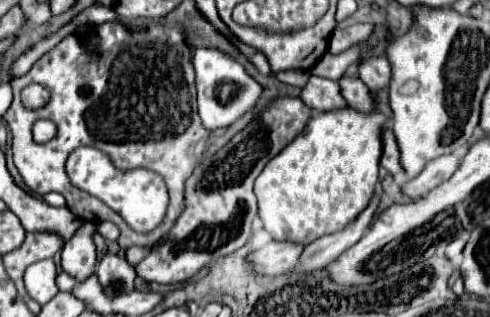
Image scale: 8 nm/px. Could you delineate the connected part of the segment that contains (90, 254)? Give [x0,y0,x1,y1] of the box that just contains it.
[62,223,98,279]

